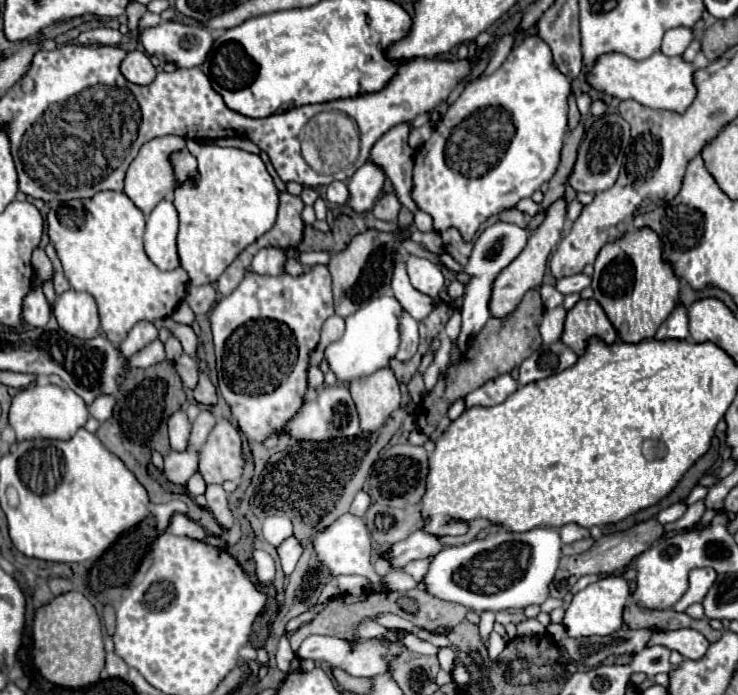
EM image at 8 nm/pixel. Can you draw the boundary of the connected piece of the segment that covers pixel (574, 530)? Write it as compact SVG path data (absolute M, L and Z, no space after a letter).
M575 523L563 525L563 527L559 529L559 534L561 541L565 543L565 545L569 545L569 543L575 543L575 541L579 541L579 539L585 539L585 537L589 537L589 531L587 531L585 527L579 527L579 525L575 525Z

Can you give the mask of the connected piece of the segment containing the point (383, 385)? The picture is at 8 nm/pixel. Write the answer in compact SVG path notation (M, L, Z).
M389 367L379 369L369 377L353 379L349 387L361 417L363 431L375 431L383 427L385 419L401 405L399 381Z

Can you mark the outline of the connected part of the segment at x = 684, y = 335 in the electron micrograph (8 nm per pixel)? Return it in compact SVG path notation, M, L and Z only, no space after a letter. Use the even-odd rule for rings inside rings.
M677 305L677 309L667 317L667 321L663 321L663 325L655 333L655 339L657 341L667 341L667 339L685 341L685 339L689 339L687 311L683 305Z

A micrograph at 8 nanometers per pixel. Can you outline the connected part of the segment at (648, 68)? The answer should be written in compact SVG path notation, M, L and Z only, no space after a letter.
M607 53L605 57L599 57L599 61L593 69L589 69L587 81L595 89L599 89L607 95L619 97L619 99L633 99L651 109L685 113L687 107L697 97L695 71L697 71L697 67L689 61L685 61L683 57L667 57L663 53L655 53L649 59L635 61L621 53Z

